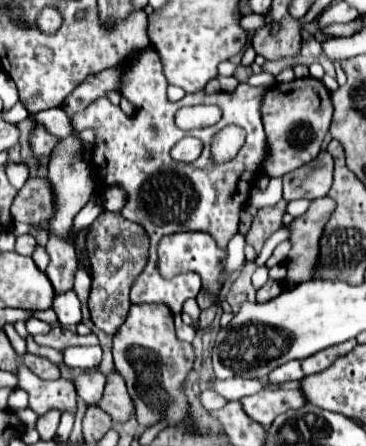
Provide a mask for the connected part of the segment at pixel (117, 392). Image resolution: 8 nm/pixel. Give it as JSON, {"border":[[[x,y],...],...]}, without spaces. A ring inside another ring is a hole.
{"border":[[[111,372],[107,376],[107,384],[105,384],[105,392],[101,396],[101,400],[95,404],[99,406],[103,412],[107,412],[111,416],[111,420],[115,424],[123,424],[131,418],[135,406],[127,394],[127,388],[125,388],[125,380],[119,372]]]}

